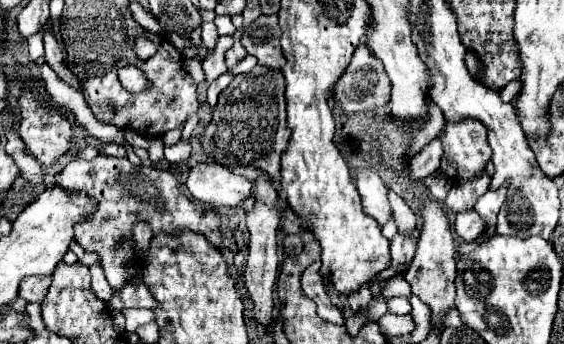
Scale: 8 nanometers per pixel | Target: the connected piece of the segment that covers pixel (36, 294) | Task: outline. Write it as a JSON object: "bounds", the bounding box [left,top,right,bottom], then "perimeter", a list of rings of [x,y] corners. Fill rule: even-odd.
{"bounds":[20,276,52,302],"perimeter":[[[32,276],[32,278],[24,278],[20,282],[20,296],[28,302],[42,302],[48,288],[50,288],[50,282],[52,282],[52,276],[46,276],[46,278],[38,278],[38,276]]]}

